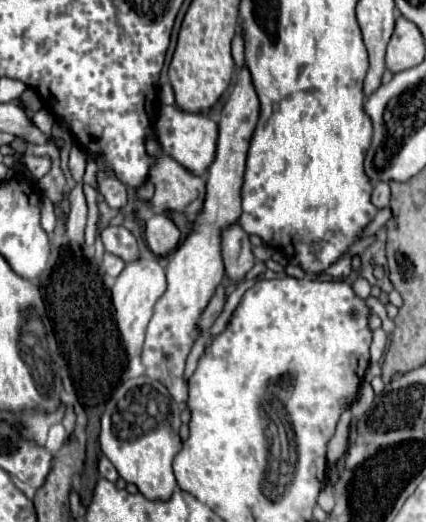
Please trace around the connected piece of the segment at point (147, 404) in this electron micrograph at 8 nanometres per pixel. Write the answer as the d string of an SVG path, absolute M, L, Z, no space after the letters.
M149 377L123 381L105 405L101 415L99 445L105 457L115 465L117 473L137 485L139 493L151 501L171 499L177 481L171 469L173 457L181 451L181 409L169 395L167 387Z

